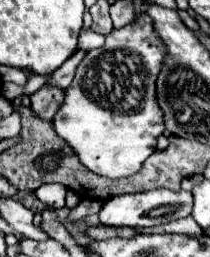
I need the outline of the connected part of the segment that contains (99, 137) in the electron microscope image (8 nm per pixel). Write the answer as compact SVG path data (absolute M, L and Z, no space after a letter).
M140 16L128 26L112 30L106 36L106 44L98 50L90 50L80 62L72 84L66 88L66 98L54 116L54 130L74 148L80 162L92 172L106 178L132 176L156 150L156 138L164 132L164 118L156 102L156 76L162 58L162 40L156 36L152 20Z

